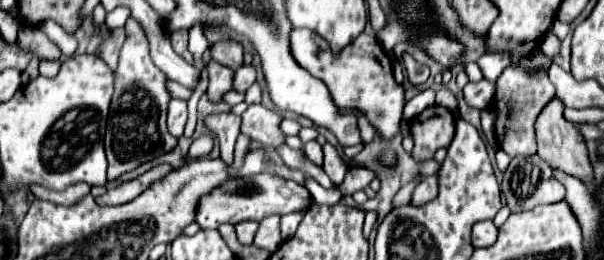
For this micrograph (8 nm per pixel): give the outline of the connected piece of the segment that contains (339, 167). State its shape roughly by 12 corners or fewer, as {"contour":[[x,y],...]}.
{"contour":[[329,143],[323,145],[325,173],[335,185],[343,181],[347,165]]}

